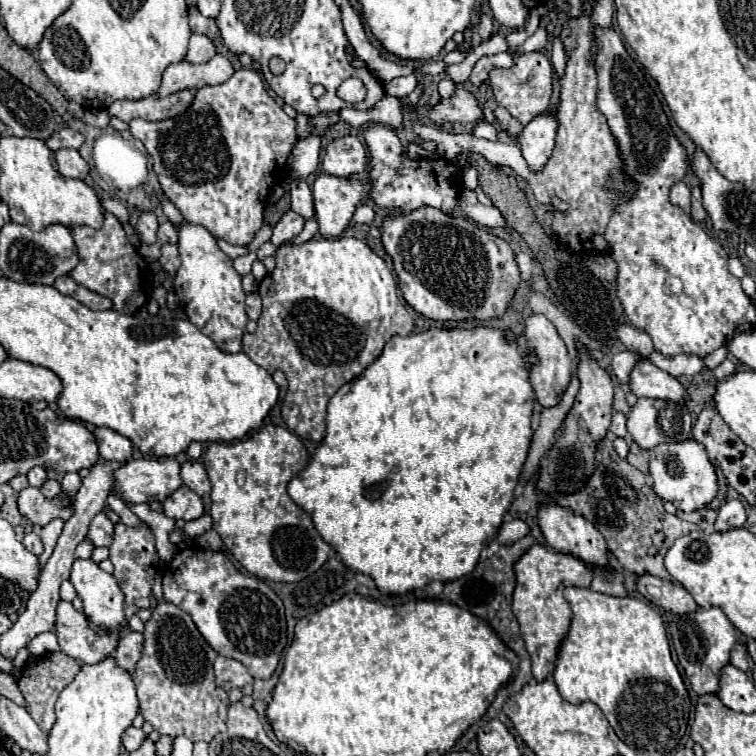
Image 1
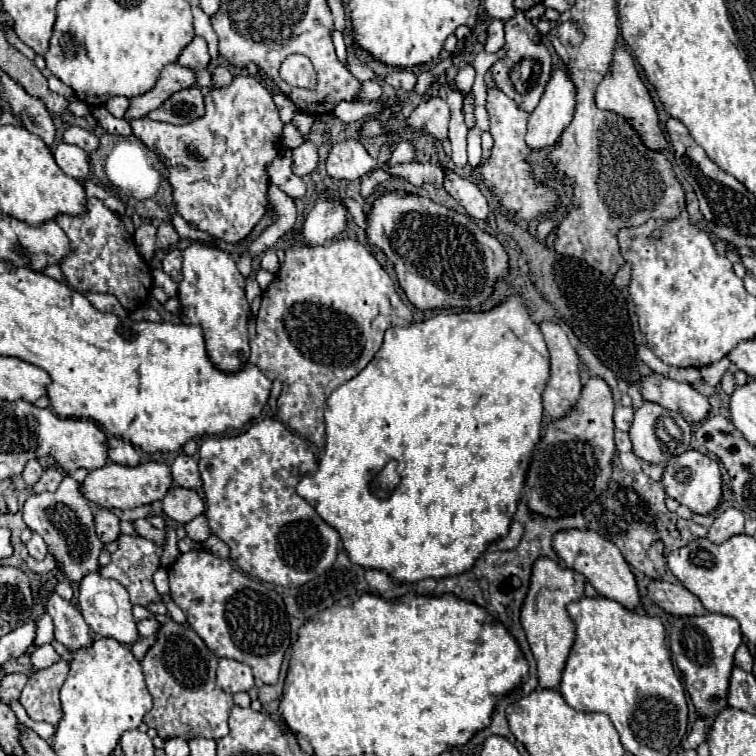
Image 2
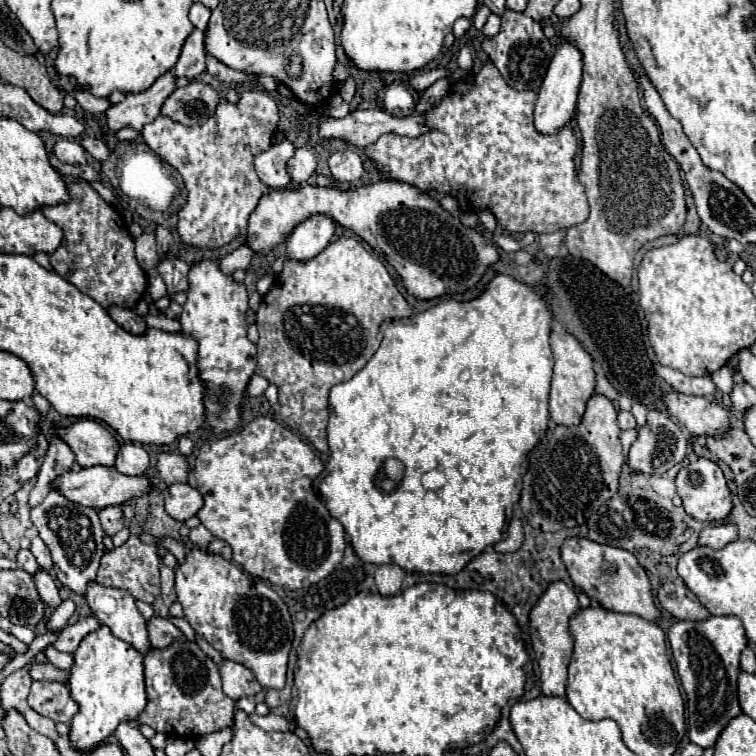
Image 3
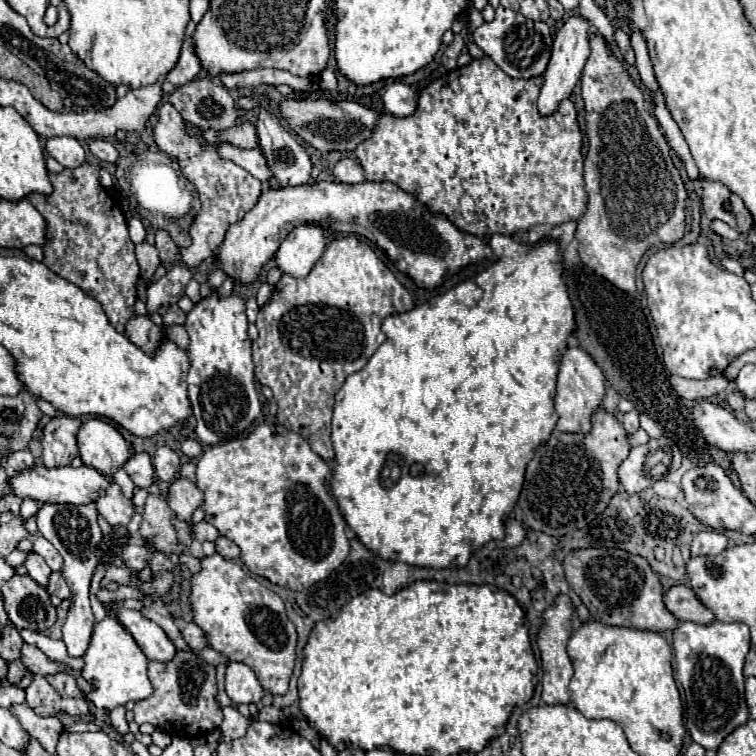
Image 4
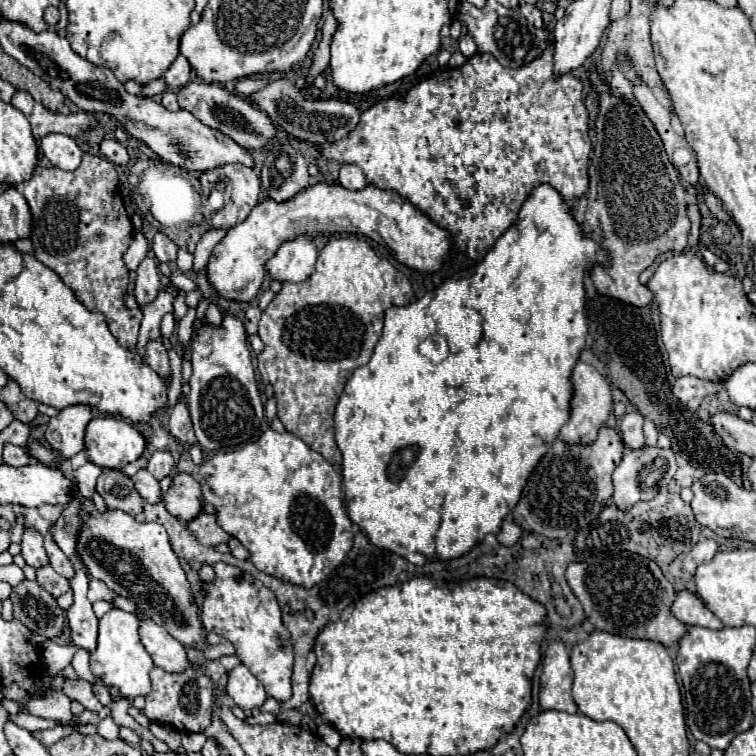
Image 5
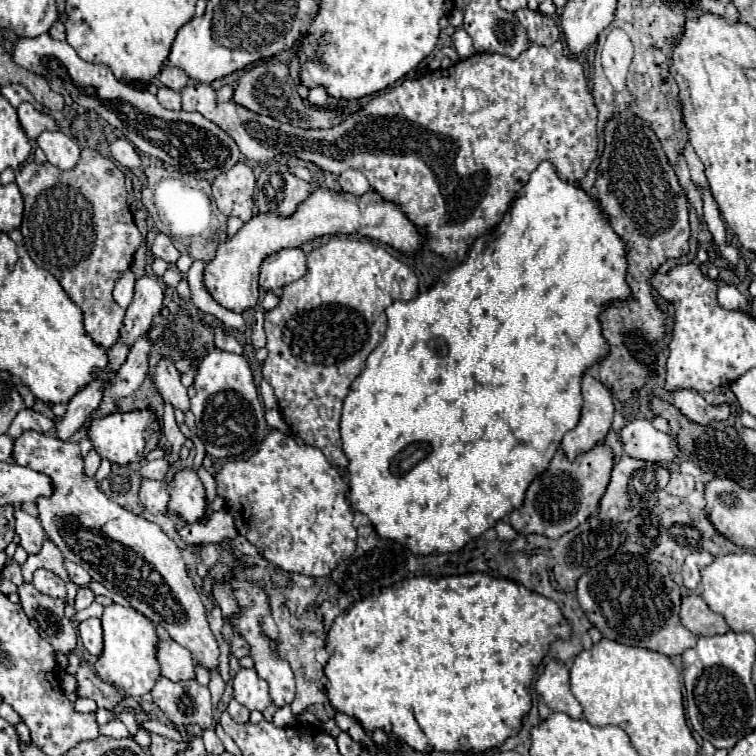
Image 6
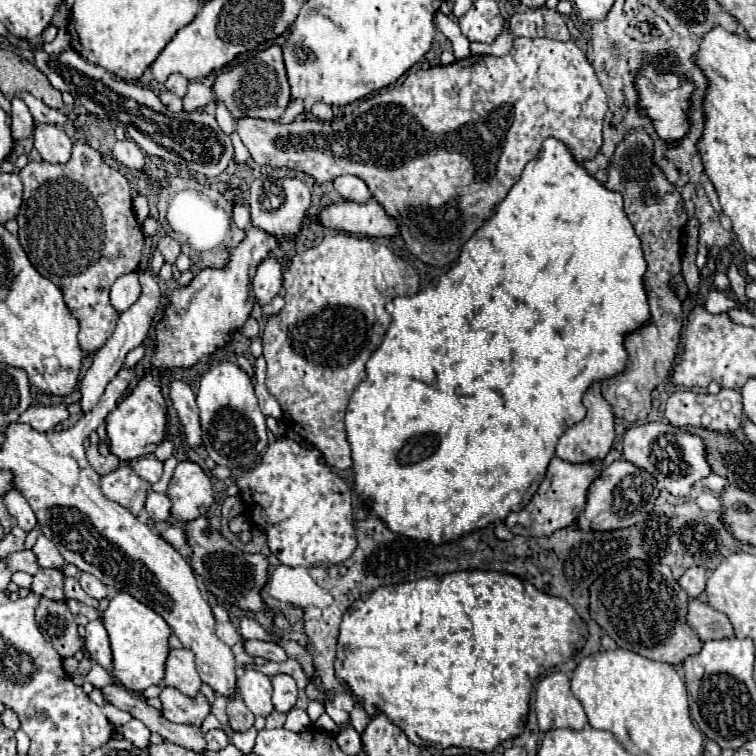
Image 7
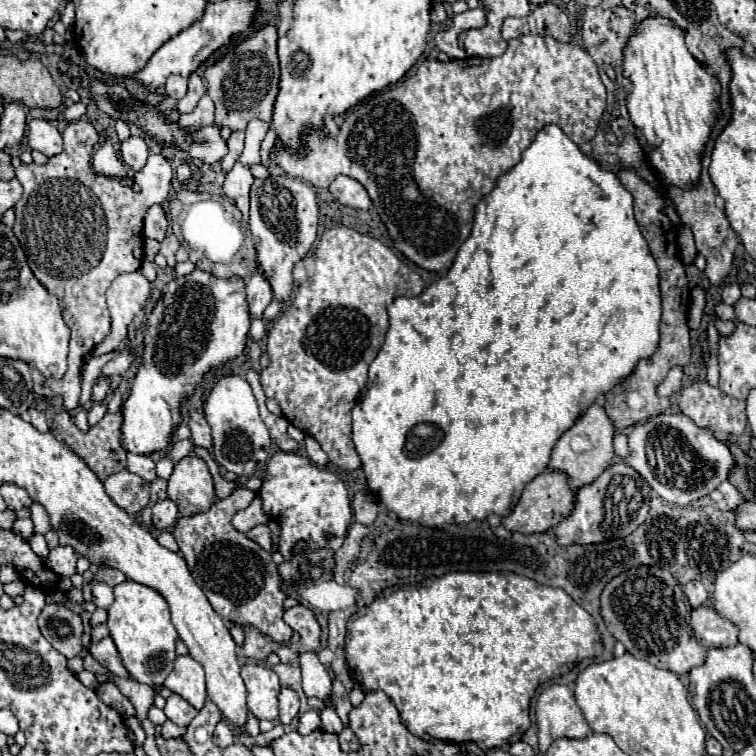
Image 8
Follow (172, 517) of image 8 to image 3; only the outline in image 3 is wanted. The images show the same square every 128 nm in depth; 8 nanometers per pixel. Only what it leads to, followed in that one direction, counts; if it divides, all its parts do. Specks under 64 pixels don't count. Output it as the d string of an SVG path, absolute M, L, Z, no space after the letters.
M122 444L118 458L116 458L116 470L126 476L142 476L146 474L150 466L148 452L140 444Z

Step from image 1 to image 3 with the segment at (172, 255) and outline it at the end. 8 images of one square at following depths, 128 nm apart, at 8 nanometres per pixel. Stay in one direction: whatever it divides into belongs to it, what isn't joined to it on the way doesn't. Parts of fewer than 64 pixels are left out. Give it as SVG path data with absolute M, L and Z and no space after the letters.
M170 258L162 260L158 264L158 272L168 288L168 298L172 298L176 292L186 292L188 290L188 272L190 266L182 262L180 258Z

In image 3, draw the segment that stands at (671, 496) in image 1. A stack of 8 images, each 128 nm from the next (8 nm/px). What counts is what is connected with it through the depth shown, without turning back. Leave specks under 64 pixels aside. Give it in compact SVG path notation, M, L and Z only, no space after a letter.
M698 458L696 462L684 466L678 476L676 476L676 490L682 498L682 504L684 504L684 510L696 518L696 520L702 520L702 522L718 522L718 520L724 520L734 504L732 504L732 492L728 490L728 484L726 484L726 478L720 470L720 466L712 460L706 460L706 458Z

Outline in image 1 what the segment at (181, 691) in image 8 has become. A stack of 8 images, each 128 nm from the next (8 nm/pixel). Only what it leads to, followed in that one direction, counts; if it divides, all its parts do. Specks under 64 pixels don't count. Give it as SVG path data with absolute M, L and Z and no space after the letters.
M74 560L70 582L74 584L78 598L84 604L84 614L86 618L98 626L100 630L106 632L122 632L126 628L126 616L124 616L124 592L120 590L116 578L104 570L92 560Z

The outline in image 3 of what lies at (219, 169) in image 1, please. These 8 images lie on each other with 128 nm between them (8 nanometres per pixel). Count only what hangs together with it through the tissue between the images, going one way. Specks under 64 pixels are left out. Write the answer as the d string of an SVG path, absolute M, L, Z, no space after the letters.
M260 90L244 92L236 106L222 100L216 116L202 126L184 126L162 114L144 126L142 136L146 144L184 178L188 202L178 214L178 234L186 244L214 250L246 232L248 216L254 212L260 196L270 190L254 174L252 160L254 154L272 146L276 126L276 102Z

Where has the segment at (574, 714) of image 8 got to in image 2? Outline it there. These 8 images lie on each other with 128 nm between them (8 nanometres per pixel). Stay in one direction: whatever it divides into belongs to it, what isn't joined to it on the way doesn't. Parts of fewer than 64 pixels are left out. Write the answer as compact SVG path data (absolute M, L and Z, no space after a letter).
M540 558L534 564L530 590L528 590L526 602L522 606L520 622L522 622L522 628L528 636L528 644L532 648L532 654L538 662L540 688L556 688L560 684L566 658L568 658L570 648L576 638L574 622L570 620L566 606L584 596L584 584L586 584L586 578L582 574L558 566L558 562L552 562L548 558Z

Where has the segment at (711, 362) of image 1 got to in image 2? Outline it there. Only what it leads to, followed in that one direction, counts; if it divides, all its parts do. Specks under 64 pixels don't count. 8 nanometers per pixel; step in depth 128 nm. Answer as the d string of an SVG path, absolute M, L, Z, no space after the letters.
M722 358L722 360L716 362L716 364L710 364L710 366L700 368L704 382L710 384L710 386L716 386L716 384L722 380L724 372L728 372L728 370L730 370L730 360L728 360L728 358Z

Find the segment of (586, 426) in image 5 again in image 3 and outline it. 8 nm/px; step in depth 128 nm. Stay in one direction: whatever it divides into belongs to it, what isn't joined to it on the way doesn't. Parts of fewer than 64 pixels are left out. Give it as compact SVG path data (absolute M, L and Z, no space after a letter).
M550 334L550 344L554 352L554 376L550 390L550 416L560 426L578 426L582 422L586 402L596 392L596 374L592 356L580 346L580 342L572 334Z

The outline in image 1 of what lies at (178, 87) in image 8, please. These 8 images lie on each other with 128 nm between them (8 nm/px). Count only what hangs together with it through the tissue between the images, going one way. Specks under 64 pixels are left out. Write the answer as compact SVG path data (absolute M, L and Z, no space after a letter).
M192 34L190 44L188 44L186 62L202 64L202 62L208 62L208 60L214 58L214 56L216 56L214 42L212 42L208 36L204 36L204 34Z

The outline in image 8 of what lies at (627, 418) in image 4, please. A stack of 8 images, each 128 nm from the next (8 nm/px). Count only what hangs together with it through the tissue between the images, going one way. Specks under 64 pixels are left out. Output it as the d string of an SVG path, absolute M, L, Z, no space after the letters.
M660 414L644 424L636 424L628 436L630 456L626 462L650 484L650 488L666 502L686 506L728 480L734 468L734 456L728 442L714 436L712 430L696 426L686 414Z

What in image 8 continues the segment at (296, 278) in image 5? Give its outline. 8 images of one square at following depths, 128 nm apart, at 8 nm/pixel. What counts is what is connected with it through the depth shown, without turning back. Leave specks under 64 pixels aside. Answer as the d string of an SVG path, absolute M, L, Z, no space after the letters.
M262 272L252 274L252 278L246 282L246 300L250 318L262 318L264 308L272 302L272 290Z

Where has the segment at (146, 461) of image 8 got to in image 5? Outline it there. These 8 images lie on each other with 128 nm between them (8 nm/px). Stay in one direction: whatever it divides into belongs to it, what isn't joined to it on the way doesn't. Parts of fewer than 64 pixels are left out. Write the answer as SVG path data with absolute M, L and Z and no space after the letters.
M156 450L148 464L146 464L146 470L156 478L156 480L162 480L164 476L170 476L174 472L174 458L170 452L166 450Z

